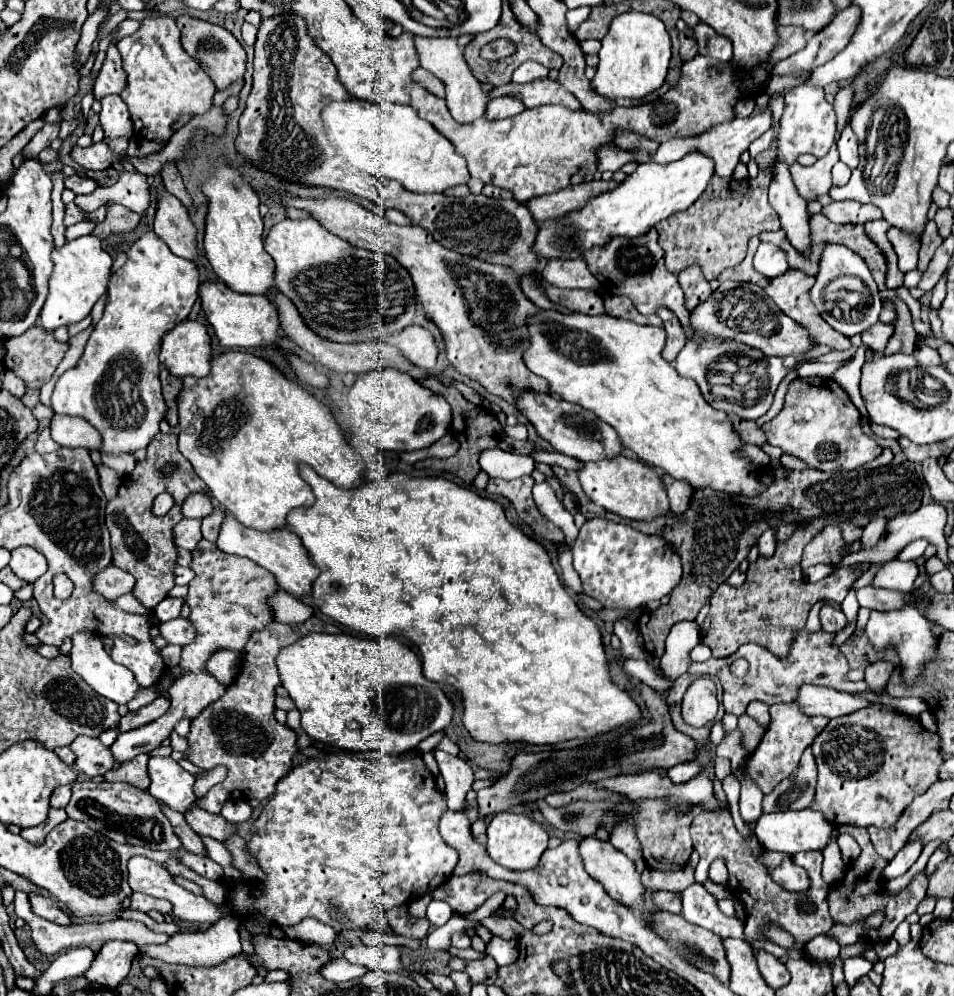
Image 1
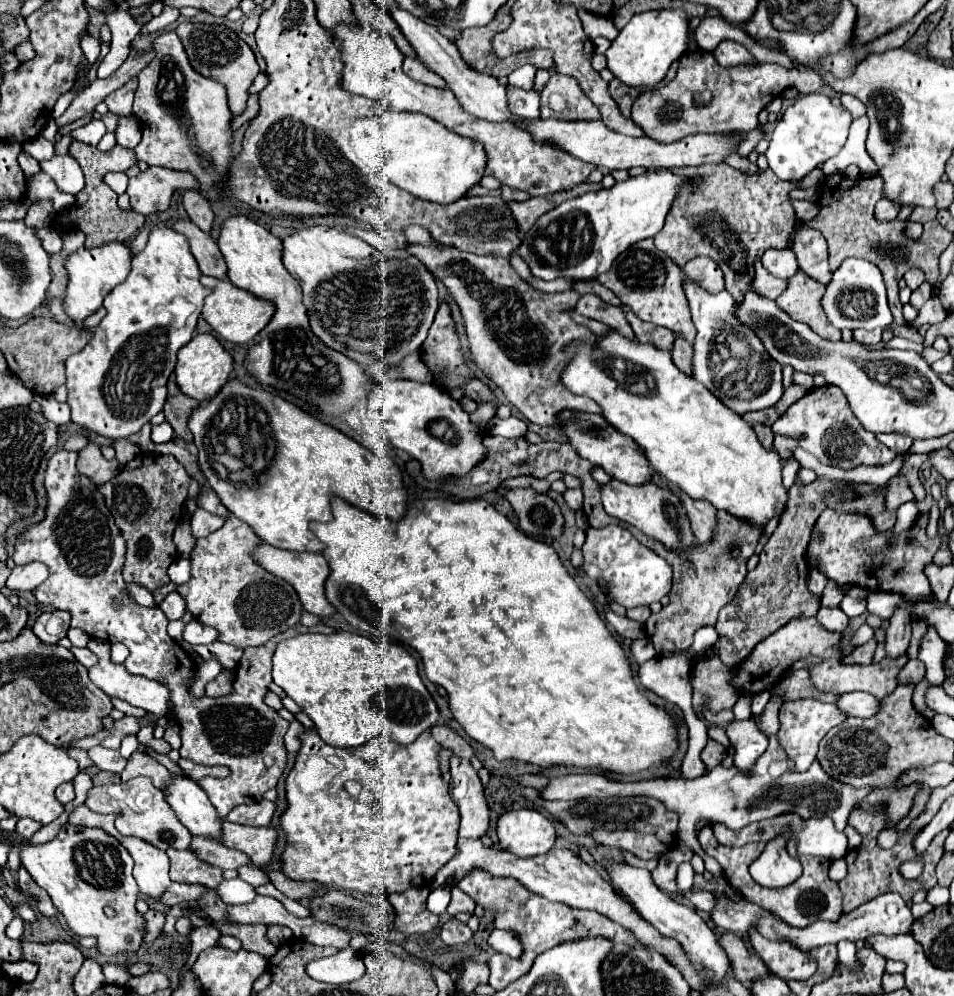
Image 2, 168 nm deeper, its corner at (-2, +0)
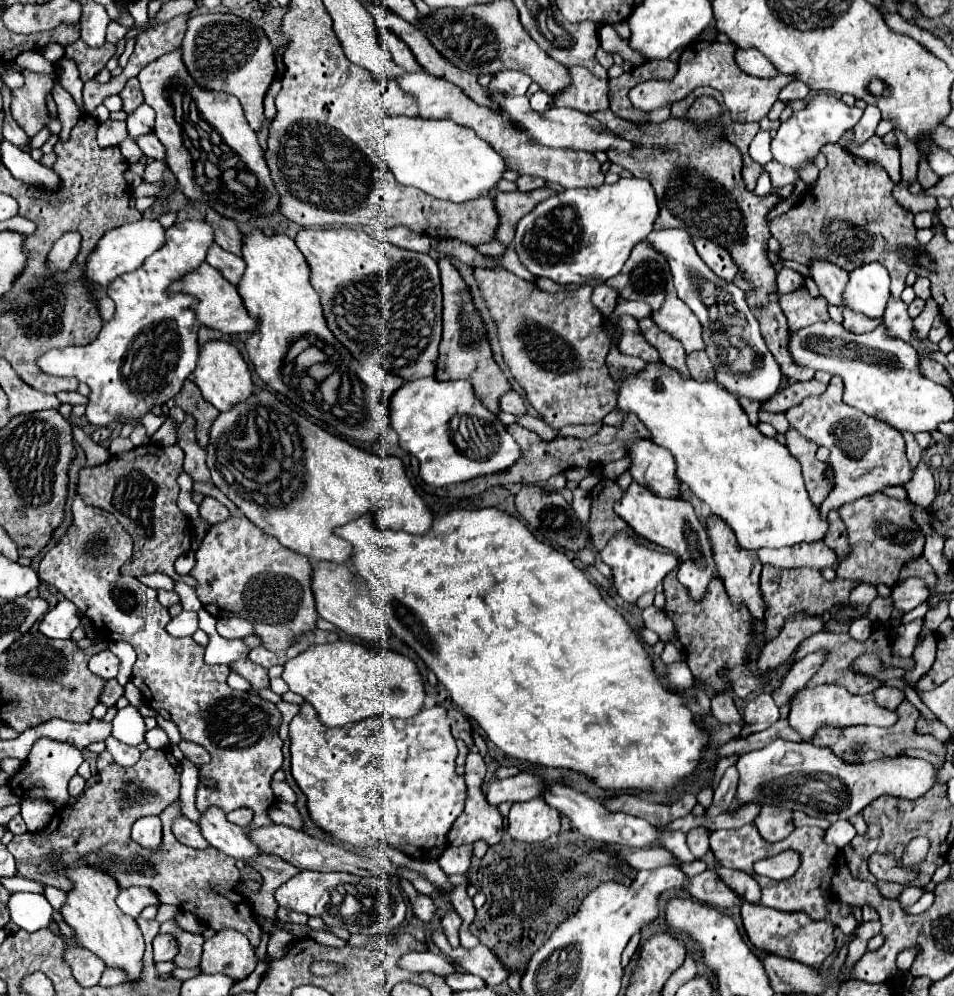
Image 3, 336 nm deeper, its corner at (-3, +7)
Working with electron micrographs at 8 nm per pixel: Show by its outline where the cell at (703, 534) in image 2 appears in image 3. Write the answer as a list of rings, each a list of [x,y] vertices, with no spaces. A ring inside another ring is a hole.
[[[711,515],[705,519],[707,521],[707,533],[713,545],[713,553],[715,553],[715,563],[717,563],[717,571],[719,577],[727,589],[727,595],[731,597],[731,605],[735,605],[735,609],[745,607],[755,619],[763,621],[765,617],[765,603],[763,603],[763,595],[759,589],[759,575],[761,575],[761,561],[757,557],[755,551],[747,551],[743,549],[735,535],[731,533],[731,529],[727,529],[727,523],[723,523],[719,517]]]

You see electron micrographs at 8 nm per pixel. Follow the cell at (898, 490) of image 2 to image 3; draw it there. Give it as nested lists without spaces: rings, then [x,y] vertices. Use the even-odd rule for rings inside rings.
[[[903,433],[903,437],[905,437],[905,443],[907,443],[907,459],[911,461],[911,465],[913,465],[913,469],[915,469],[915,465],[917,465],[919,459],[921,459],[921,447],[919,447],[919,443],[915,441],[915,435],[913,435],[913,433]]]

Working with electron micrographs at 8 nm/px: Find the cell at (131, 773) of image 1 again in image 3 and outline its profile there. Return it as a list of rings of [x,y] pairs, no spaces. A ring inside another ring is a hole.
[[[147,749],[141,753],[141,759],[133,767],[121,767],[113,761],[109,751],[103,751],[97,759],[99,783],[87,787],[85,793],[71,805],[57,809],[49,825],[41,833],[25,833],[15,835],[7,845],[9,853],[17,861],[17,871],[25,879],[39,881],[43,885],[53,885],[61,889],[71,889],[71,881],[59,873],[55,873],[53,861],[59,857],[59,863],[73,865],[85,861],[85,865],[99,865],[99,869],[119,883],[121,889],[141,885],[149,887],[157,893],[159,903],[175,905],[177,909],[185,909],[195,913],[207,927],[215,931],[235,929],[249,937],[251,945],[257,947],[261,943],[261,927],[255,921],[255,913],[249,905],[247,915],[247,897],[235,891],[235,883],[239,879],[239,871],[235,867],[235,859],[225,853],[209,847],[205,851],[191,849],[181,845],[172,833],[171,821],[181,813],[179,797],[179,779],[181,779],[181,763],[173,757],[171,749]],[[151,791],[153,797],[147,799],[145,793]],[[121,797],[135,799],[129,807],[119,807],[117,801]],[[177,799],[177,801],[175,801]],[[171,803],[171,805],[169,805]],[[169,805],[169,807],[167,807]],[[167,807],[167,809],[165,809]],[[165,809],[165,811],[163,811]],[[151,811],[163,811],[159,817],[162,822],[163,841],[157,849],[145,849],[131,839],[131,825],[139,815],[147,815]]]

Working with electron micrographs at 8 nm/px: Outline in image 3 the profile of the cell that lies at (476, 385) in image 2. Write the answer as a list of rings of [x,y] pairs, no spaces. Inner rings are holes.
[[[513,391],[513,393],[505,393],[505,395],[501,397],[501,411],[513,413],[513,415],[525,415],[525,413],[527,413],[523,399],[521,399],[515,391]]]

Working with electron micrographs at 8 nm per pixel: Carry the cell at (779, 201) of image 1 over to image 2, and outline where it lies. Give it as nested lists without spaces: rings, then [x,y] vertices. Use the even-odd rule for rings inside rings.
[[[798,222],[794,240],[792,240],[792,250],[798,258],[798,266],[808,276],[814,276],[814,280],[822,284],[830,282],[832,272],[828,268],[828,246],[824,236],[818,230]]]

